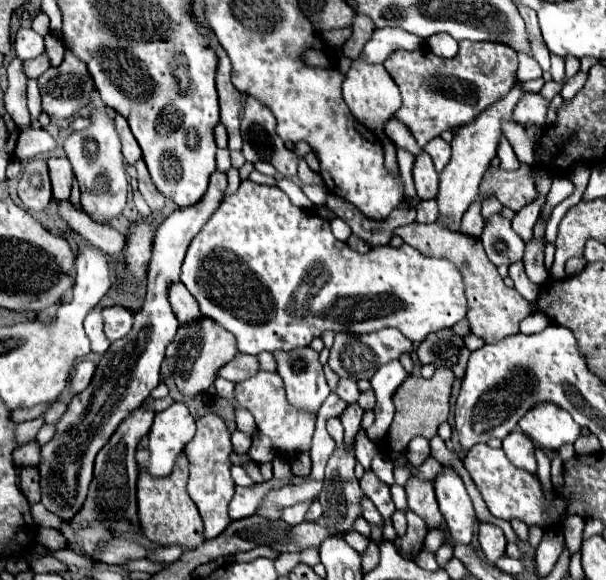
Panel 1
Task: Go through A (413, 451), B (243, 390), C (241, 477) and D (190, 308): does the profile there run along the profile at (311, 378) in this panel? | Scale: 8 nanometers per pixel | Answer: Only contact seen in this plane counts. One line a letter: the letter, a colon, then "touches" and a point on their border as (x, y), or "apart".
A: apart
B: touches (287, 399)
C: apart
D: apart

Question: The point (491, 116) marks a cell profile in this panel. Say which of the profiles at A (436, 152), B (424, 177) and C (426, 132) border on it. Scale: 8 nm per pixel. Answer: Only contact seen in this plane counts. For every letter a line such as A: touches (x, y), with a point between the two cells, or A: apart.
A: touches (448, 160)
B: touches (438, 184)
C: touches (490, 105)

